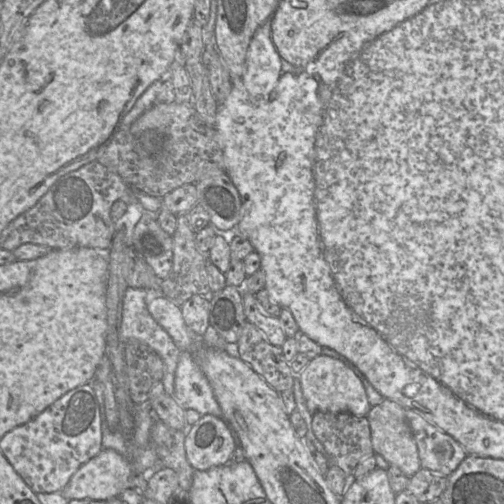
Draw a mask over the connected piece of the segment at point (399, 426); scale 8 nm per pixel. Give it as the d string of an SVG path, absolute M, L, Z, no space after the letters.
M384 399L378 405L372 406L366 417L370 425L374 453L382 456L390 466L398 467L404 475L411 478L420 470L421 464L418 448L405 413L406 409L398 403Z

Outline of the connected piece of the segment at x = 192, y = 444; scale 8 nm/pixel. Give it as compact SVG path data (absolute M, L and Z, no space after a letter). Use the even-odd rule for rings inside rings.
M203 415L185 432L186 459L194 471L225 465L237 446L233 431L222 417Z

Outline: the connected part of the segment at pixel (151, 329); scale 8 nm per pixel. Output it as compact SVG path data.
M128 287L124 293L122 316L119 326L119 340L125 344L128 340L137 340L152 348L164 363L164 374L161 383L165 394L169 396L174 392L174 378L178 360L182 351L176 346L170 335L150 315L147 303L162 295L159 289L142 289Z

